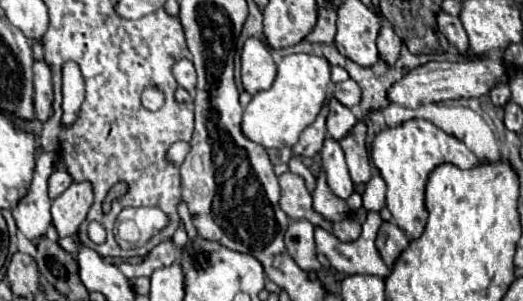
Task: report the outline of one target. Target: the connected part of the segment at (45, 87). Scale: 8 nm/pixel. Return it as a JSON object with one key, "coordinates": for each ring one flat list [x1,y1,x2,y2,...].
{"coordinates":[[34,62,34,112,40,122,52,116,52,76,46,62]]}

